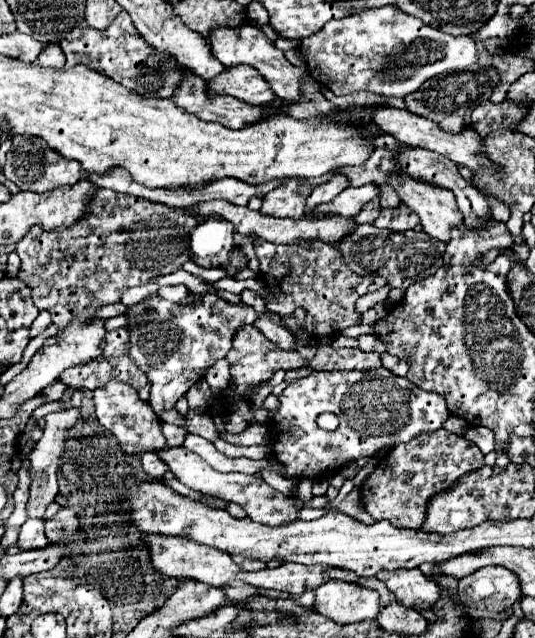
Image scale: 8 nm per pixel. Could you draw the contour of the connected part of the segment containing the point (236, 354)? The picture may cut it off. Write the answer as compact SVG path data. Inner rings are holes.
M255 325L243 327L243 331L239 331L239 335L235 335L233 347L227 353L227 359L231 363L231 379L235 383L235 399L243 399L247 387L255 387L259 383L271 379L273 373L279 369L289 371L289 369L307 367L307 361L297 351L285 351L279 345L271 343Z

